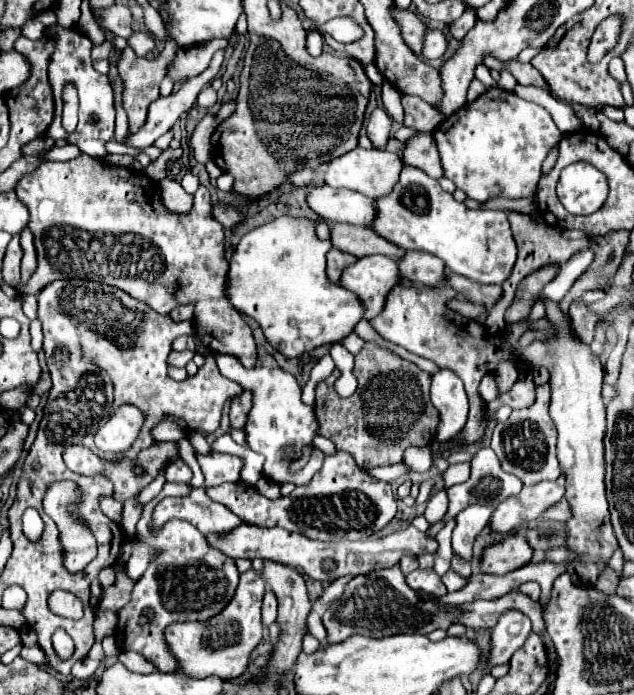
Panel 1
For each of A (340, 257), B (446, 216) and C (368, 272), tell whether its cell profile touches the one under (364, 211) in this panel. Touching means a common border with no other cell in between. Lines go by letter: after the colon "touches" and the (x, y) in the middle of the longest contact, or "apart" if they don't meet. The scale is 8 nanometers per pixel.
A: apart
B: touches (375, 214)
C: apart

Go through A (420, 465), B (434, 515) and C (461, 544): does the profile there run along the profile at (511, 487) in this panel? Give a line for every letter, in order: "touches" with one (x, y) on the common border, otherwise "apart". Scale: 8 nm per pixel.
A: apart
B: touches (448, 503)
C: touches (475, 502)

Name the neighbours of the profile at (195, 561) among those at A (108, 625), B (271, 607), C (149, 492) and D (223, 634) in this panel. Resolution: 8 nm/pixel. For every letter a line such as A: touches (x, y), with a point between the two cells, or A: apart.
A: touches (116, 624)
B: apart
C: touches (155, 496)
D: touches (182, 621)

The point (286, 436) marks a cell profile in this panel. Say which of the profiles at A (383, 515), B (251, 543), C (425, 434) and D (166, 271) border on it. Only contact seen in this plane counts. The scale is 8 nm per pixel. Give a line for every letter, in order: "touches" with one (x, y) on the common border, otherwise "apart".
A: touches (314, 475)
B: apart
C: touches (317, 420)
D: touches (238, 360)

